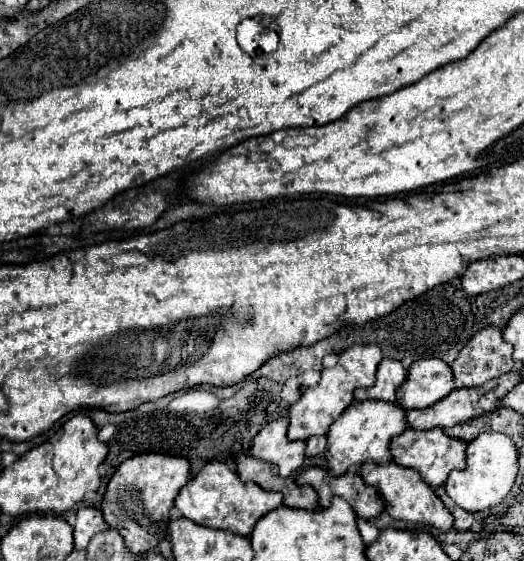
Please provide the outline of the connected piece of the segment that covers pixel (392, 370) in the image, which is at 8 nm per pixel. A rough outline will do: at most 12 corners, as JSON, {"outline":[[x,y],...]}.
{"outline":[[382,360],[372,388],[354,392],[354,400],[396,402],[396,386],[406,370]]}

